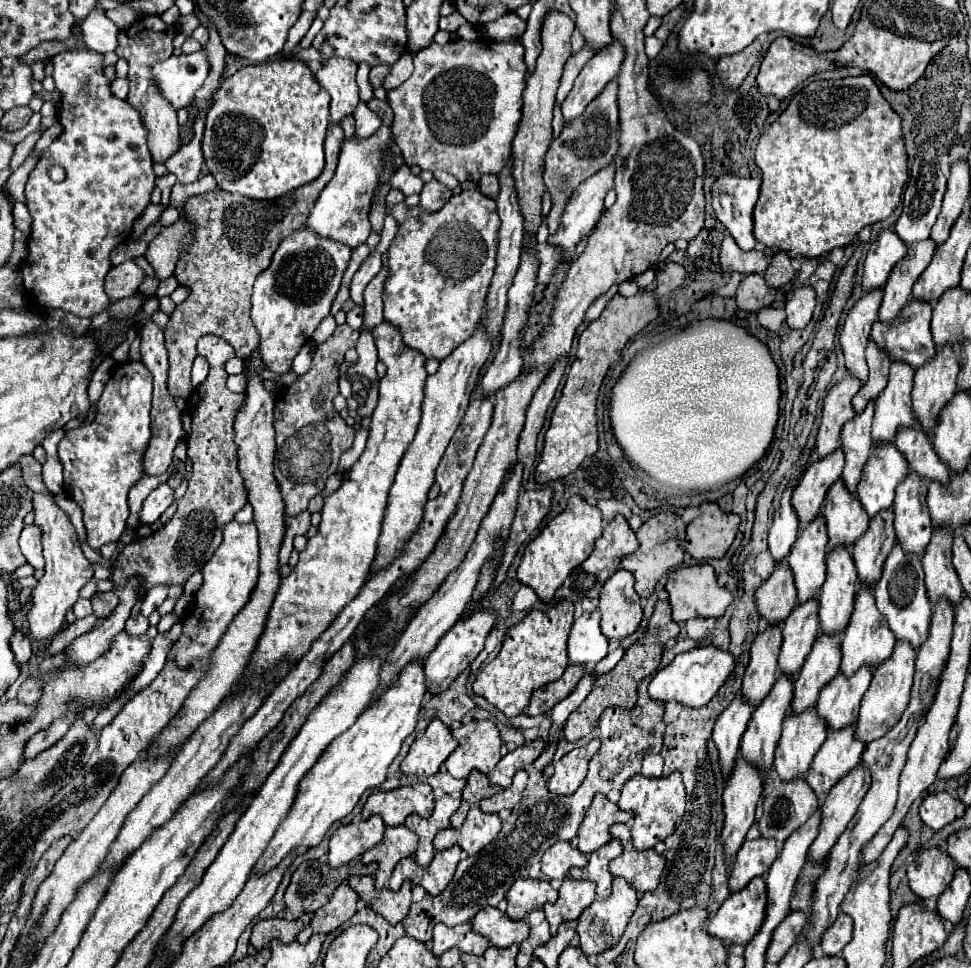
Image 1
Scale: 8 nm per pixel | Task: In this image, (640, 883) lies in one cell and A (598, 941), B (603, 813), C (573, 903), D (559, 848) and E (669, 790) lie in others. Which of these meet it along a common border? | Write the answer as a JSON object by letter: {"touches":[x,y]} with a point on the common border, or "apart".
{"A":{"touches":[627,882]},"B":{"touches":[613,824]},"C":"apart","D":"apart","E":{"touches":[632,841]}}

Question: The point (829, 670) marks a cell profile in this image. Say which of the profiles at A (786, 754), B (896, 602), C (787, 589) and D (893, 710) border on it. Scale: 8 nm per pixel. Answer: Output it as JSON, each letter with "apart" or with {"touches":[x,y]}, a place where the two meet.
{"A":{"touches":[802,711]},"B":"apart","C":"apart","D":"apart"}

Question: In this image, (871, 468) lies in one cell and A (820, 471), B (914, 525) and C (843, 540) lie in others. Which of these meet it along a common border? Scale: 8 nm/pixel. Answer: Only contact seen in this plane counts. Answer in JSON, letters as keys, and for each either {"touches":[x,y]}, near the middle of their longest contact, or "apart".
{"A":"apart","B":{"touches":[897,486]},"C":{"touches":[862,506]}}

